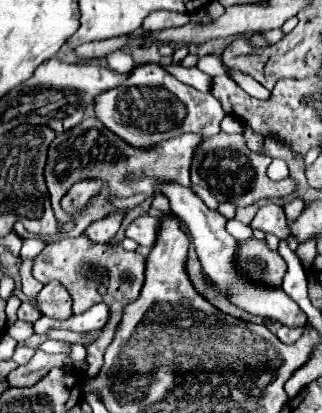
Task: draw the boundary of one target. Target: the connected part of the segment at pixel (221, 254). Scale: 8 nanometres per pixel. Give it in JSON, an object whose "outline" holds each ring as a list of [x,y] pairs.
{"outline":[[[162,182],[156,186],[156,190],[160,194],[164,194],[170,202],[170,210],[188,226],[192,238],[194,238],[194,246],[198,252],[198,258],[202,262],[204,272],[228,294],[230,302],[236,304],[238,308],[250,312],[250,314],[258,314],[264,318],[272,318],[278,320],[280,324],[288,326],[288,328],[302,328],[306,326],[306,314],[298,308],[298,304],[282,290],[282,288],[266,288],[260,284],[252,284],[248,278],[240,276],[240,272],[234,266],[234,252],[236,252],[236,240],[226,232],[226,218],[220,212],[212,212],[206,208],[206,204],[196,196],[196,192],[192,188],[180,186],[178,182]]]}

